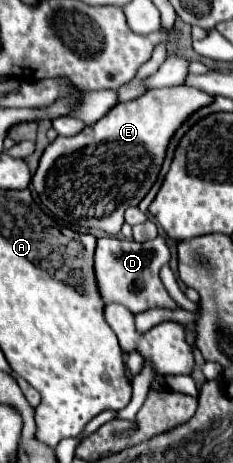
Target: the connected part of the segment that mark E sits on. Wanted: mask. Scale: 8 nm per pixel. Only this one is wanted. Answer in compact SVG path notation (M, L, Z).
M185 85L147 89L141 97L111 107L105 117L87 125L77 135L59 135L45 147L33 175L33 187L41 203L73 231L101 229L117 235L123 225L123 211L139 205L157 181L167 143L175 129L193 111L211 101L211 95Z

